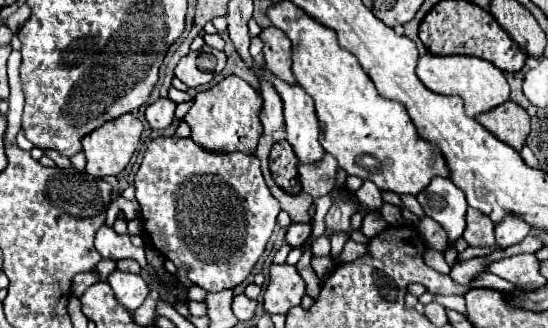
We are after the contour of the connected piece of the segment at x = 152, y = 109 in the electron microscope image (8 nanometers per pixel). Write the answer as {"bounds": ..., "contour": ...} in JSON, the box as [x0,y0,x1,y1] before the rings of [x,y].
{"bounds":[144,98,176,130],"contour":[[[158,98],[156,102],[146,106],[144,114],[146,114],[146,120],[148,120],[152,130],[162,130],[162,128],[168,128],[172,124],[174,110],[176,110],[176,104],[172,100]]]}

